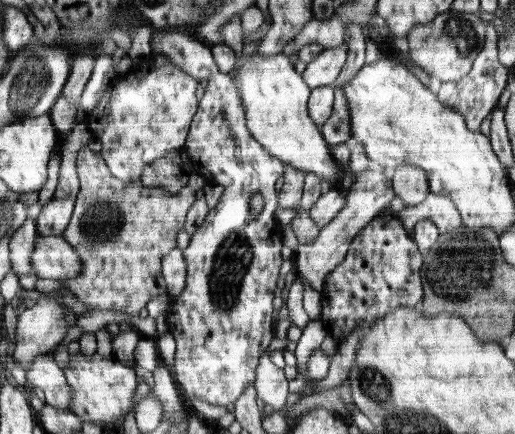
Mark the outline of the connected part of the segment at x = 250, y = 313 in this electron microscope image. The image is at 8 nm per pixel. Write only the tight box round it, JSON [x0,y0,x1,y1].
[151,29,283,407]

